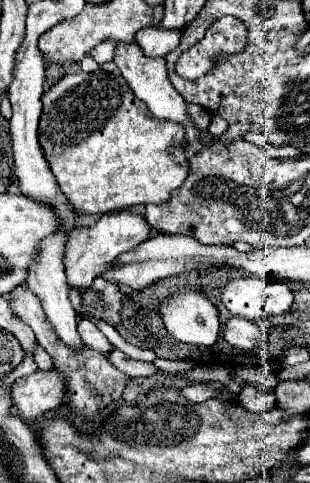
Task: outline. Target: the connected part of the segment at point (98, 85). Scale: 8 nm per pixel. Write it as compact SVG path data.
M70 71L42 95L42 103L40 145L60 191L68 197L76 213L104 215L134 205L164 203L172 191L184 183L184 177L188 175L188 157L184 153L186 129L180 123L152 117L144 101L134 97L130 85L118 71Z

